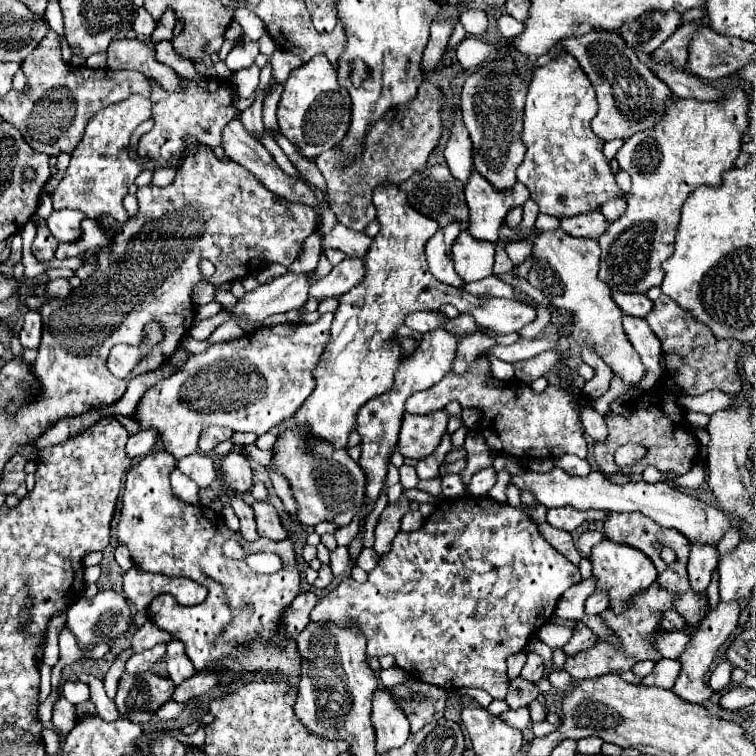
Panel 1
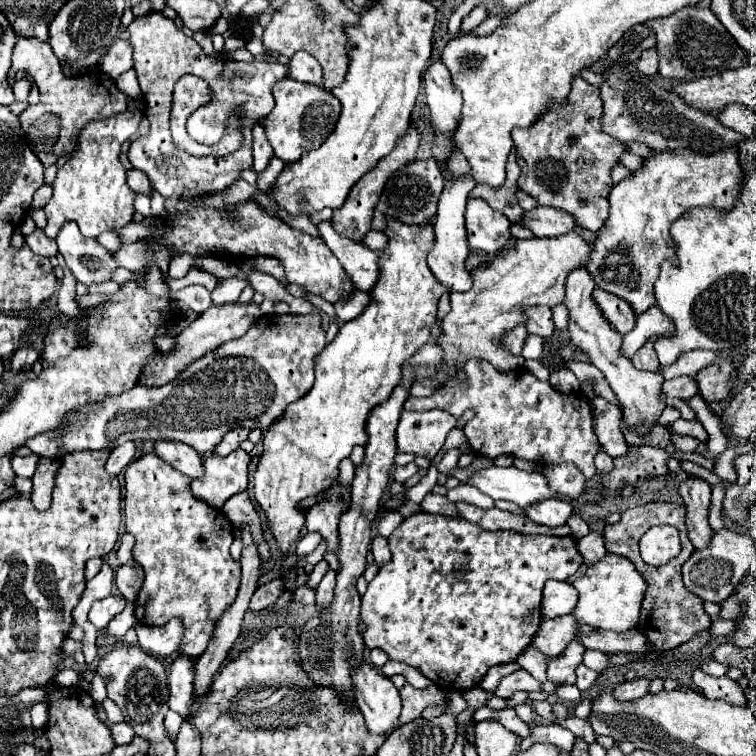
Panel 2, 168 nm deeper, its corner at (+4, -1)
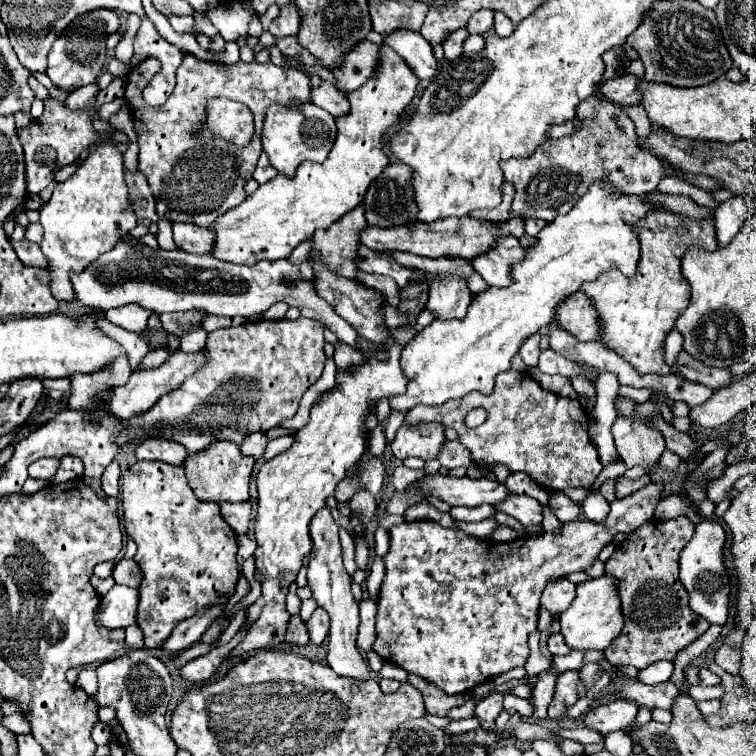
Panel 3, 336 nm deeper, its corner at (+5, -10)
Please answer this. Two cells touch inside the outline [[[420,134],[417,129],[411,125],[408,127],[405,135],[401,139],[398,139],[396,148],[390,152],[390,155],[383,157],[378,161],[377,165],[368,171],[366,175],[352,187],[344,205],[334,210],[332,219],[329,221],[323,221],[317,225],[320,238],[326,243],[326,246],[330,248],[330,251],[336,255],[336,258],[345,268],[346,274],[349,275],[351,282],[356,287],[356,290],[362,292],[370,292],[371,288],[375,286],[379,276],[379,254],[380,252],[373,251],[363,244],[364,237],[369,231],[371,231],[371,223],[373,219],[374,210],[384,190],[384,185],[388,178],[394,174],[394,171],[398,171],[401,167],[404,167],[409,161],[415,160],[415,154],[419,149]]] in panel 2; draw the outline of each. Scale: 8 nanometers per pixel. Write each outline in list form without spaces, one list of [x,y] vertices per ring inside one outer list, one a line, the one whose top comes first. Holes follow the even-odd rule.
[[[413,125],[409,126],[405,135],[401,139],[398,139],[396,148],[390,152],[390,155],[383,157],[371,171],[368,171],[366,175],[359,179],[356,185],[352,187],[346,201],[344,201],[344,205],[338,208],[338,210],[334,210],[332,219],[330,219],[330,224],[332,224],[332,228],[334,228],[336,233],[356,243],[363,243],[364,237],[371,231],[373,213],[382,190],[384,190],[386,181],[394,174],[394,171],[398,171],[398,169],[404,167],[409,161],[415,160],[420,139],[421,137],[417,129]]]
[[[330,220],[319,223],[317,228],[320,234],[319,237],[336,255],[356,290],[370,292],[378,281],[380,252],[369,249],[363,243],[356,243],[343,237],[343,235],[339,235],[332,228]]]

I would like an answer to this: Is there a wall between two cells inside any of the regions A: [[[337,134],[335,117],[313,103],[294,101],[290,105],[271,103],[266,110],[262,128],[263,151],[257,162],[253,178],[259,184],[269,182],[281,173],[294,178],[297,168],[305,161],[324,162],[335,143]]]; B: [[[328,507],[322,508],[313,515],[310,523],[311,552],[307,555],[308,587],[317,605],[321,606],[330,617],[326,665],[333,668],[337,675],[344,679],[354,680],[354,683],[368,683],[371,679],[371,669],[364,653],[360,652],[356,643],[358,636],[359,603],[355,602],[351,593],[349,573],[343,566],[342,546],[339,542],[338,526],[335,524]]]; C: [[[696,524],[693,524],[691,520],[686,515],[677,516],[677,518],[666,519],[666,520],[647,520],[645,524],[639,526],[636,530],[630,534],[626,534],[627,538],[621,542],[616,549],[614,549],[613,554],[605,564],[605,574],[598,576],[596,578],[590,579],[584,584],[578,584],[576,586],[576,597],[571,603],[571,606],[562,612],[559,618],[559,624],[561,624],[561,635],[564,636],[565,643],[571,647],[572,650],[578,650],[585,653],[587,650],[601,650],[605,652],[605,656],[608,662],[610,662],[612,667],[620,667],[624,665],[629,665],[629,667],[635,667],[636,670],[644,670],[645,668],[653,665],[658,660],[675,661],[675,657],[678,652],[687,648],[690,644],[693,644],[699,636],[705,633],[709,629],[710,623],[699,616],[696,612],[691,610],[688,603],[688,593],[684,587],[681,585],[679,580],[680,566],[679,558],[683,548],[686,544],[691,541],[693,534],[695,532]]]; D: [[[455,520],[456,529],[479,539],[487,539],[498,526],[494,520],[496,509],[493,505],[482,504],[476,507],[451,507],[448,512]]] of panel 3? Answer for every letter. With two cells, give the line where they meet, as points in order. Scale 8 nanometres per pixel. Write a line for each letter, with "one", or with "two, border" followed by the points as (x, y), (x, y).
A: two, border (264, 150), (270, 164), (280, 172)
B: one
C: two, border (605, 574), (608, 573), (615, 578), (623, 624), (621, 630), (604, 651)
D: two, border (493, 517), (489, 516), (472, 522), (464, 520), (455, 521)

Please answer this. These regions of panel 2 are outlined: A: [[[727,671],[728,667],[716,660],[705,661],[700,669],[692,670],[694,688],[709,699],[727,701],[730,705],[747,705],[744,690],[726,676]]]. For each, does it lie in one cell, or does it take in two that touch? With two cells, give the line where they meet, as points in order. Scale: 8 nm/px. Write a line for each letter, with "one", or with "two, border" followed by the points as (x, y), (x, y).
A: two, border (700, 668), (711, 676), (725, 676)

